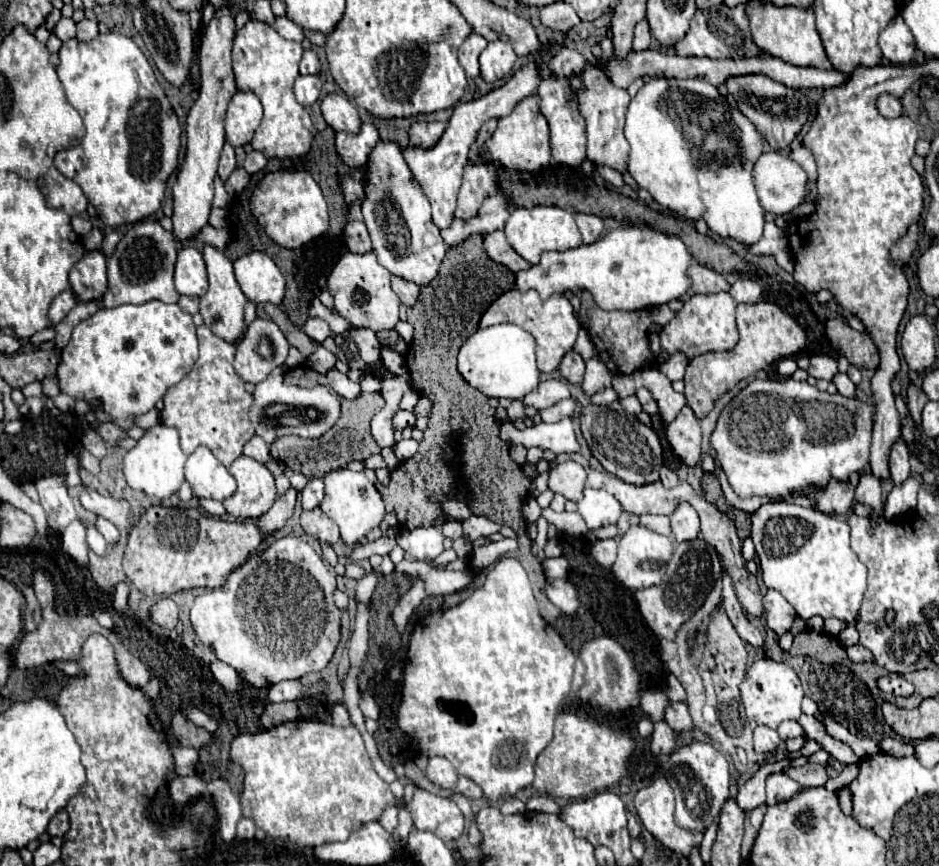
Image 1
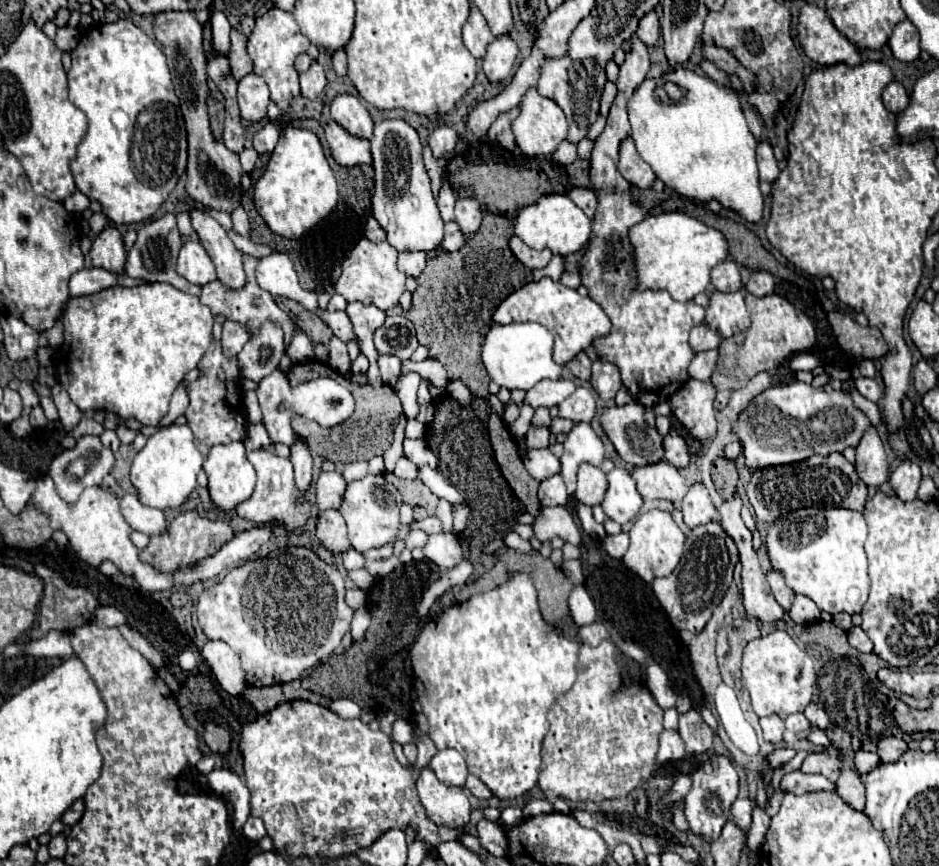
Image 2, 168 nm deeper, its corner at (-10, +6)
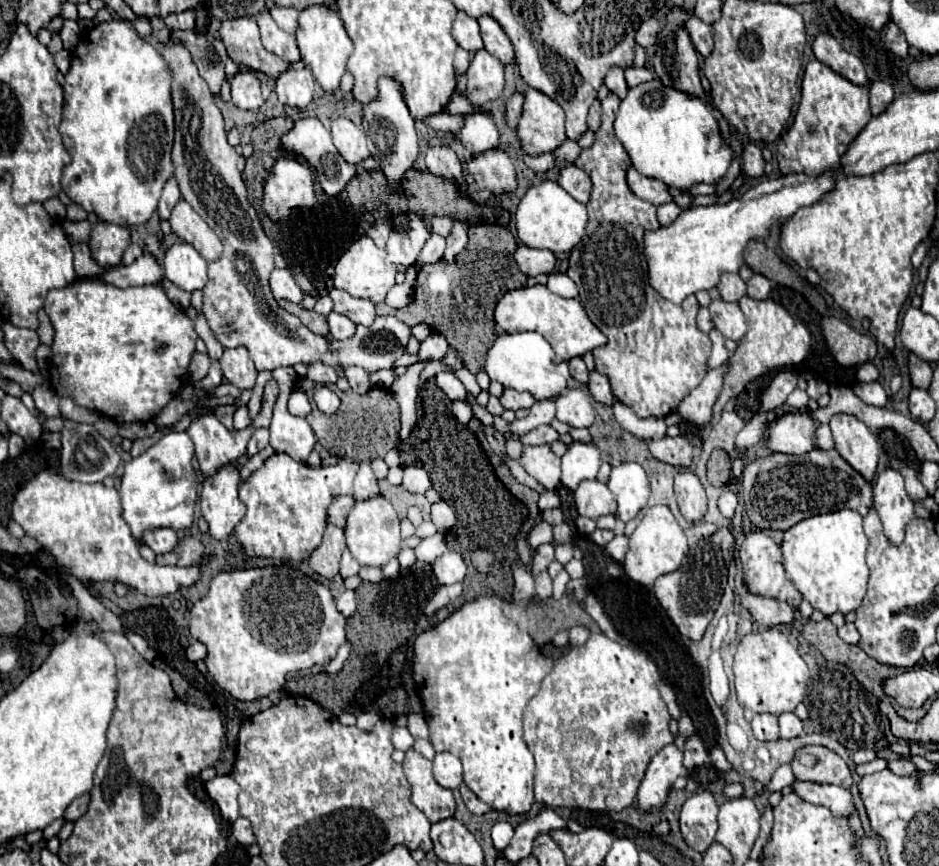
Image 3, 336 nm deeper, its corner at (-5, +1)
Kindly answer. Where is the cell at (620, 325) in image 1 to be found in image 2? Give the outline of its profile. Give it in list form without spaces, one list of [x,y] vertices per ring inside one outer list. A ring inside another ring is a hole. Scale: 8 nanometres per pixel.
[[[634,34],[630,38],[632,48],[626,52],[626,60],[620,66],[620,78],[616,82],[618,96],[610,108],[608,126],[602,136],[596,140],[592,150],[592,184],[602,190],[598,196],[596,218],[592,220],[592,240],[590,248],[582,258],[582,284],[588,288],[588,296],[594,302],[604,306],[612,322],[610,334],[596,338],[592,344],[602,360],[608,360],[620,368],[624,386],[630,390],[632,398],[642,406],[654,406],[656,402],[668,400],[690,376],[688,364],[694,358],[692,348],[688,346],[688,334],[692,326],[698,326],[704,320],[704,308],[690,302],[676,302],[664,290],[634,290],[636,272],[632,262],[632,244],[628,242],[628,228],[644,220],[646,212],[636,206],[630,198],[628,182],[616,168],[618,146],[630,134],[628,124],[628,102],[632,92],[644,82],[650,68],[648,48]]]

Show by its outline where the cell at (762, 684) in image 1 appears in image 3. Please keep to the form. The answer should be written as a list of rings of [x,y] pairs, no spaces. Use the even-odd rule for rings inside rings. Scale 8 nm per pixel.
[[[777,627],[749,633],[741,639],[735,653],[733,673],[737,701],[753,713],[781,715],[785,711],[795,711],[795,707],[803,701],[809,683],[807,663],[789,643],[787,635],[783,635]]]

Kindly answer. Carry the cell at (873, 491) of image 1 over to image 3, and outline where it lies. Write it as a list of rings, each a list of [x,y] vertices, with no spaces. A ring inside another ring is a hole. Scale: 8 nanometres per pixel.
[[[833,415],[829,421],[833,441],[835,441],[835,451],[855,469],[859,471],[867,481],[875,477],[877,469],[877,459],[881,445],[877,437],[869,431],[865,423],[855,419],[853,415]]]

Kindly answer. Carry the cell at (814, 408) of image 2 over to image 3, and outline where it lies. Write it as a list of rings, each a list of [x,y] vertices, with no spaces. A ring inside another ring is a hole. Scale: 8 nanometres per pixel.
[[[807,413],[785,415],[769,427],[767,447],[775,453],[781,451],[781,453],[803,455],[815,447],[811,443],[811,435],[817,429],[817,425],[819,423],[815,423]]]

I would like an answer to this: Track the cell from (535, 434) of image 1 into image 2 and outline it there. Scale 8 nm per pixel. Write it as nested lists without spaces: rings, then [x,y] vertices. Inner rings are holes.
[[[578,422],[566,434],[564,454],[562,454],[562,478],[568,490],[568,496],[576,492],[576,470],[580,462],[590,462],[598,466],[604,460],[604,446],[588,422]]]

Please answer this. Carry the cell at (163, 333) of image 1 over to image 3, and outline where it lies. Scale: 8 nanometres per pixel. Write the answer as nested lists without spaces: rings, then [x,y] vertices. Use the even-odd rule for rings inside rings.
[[[99,275],[77,277],[63,289],[51,289],[45,311],[53,323],[53,361],[49,379],[59,397],[71,397],[77,405],[93,409],[115,423],[151,421],[185,385],[187,367],[195,353],[197,333],[185,311],[171,303],[159,287],[115,287]]]

